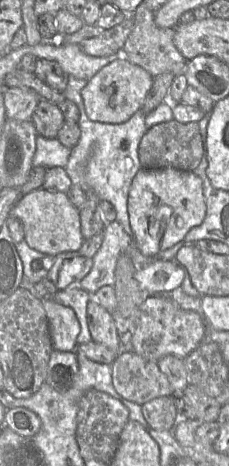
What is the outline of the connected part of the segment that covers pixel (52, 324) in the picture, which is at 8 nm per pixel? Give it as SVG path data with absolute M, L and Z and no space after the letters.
M51 298L41 299L48 319L53 348L59 351L75 351L80 323L75 311Z

